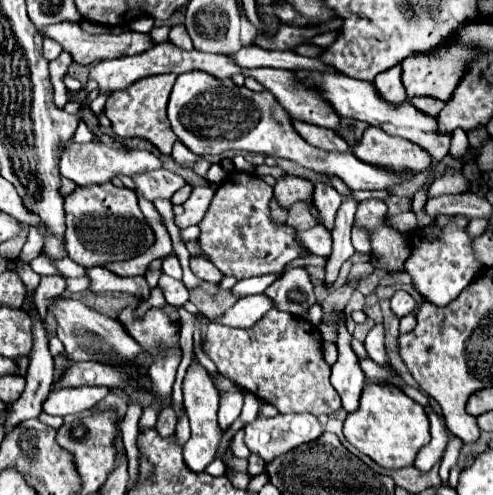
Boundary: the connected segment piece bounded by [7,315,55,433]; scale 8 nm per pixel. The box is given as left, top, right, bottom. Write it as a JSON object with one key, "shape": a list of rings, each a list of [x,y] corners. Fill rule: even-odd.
{"shape":[[[31,315],[33,321],[33,349],[29,353],[27,367],[27,387],[23,395],[11,405],[11,421],[7,421],[7,433],[21,421],[37,417],[41,413],[41,405],[47,397],[47,389],[55,377],[53,355],[49,351],[49,339],[43,323]]]}

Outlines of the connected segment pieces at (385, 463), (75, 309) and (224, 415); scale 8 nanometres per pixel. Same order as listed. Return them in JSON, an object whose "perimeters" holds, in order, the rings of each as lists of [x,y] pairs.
{"perimeters":[[[[365,385],[361,393],[361,405],[355,413],[349,413],[343,425],[345,439],[357,447],[361,453],[369,455],[377,465],[385,469],[403,469],[415,463],[417,453],[431,441],[429,435],[429,417],[425,409],[415,403],[411,397],[407,397],[401,389],[387,389],[387,385]]],[[[55,297],[49,303],[49,313],[57,319],[57,337],[63,341],[65,351],[69,359],[75,361],[99,361],[99,363],[111,363],[111,365],[123,365],[135,357],[135,353],[141,353],[139,343],[111,317],[89,309],[85,303],[77,299],[63,299]]],[[[221,393],[219,425],[223,431],[239,417],[241,407],[243,407],[243,393]]]]}

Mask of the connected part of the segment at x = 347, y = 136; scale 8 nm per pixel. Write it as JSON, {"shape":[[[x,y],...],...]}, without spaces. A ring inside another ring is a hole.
{"shape":[[[341,117],[341,123],[339,123],[339,129],[335,131],[339,137],[343,137],[347,141],[349,147],[355,147],[359,145],[365,129],[371,127],[367,121],[359,121],[359,119],[349,119],[349,117]]]}

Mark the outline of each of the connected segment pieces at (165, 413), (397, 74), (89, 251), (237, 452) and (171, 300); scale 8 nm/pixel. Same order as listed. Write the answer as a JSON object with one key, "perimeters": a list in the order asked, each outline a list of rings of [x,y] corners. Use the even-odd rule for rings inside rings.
{"perimeters":[[[[164,408],[158,415],[155,428],[161,437],[168,437],[173,434],[177,424],[177,417],[173,408]]],[[[393,65],[391,69],[379,73],[373,83],[379,89],[379,93],[391,103],[399,103],[399,101],[407,99],[407,93],[405,93],[403,81],[401,81],[401,65]]],[[[111,183],[79,187],[65,197],[67,209],[67,253],[83,267],[107,265],[113,261],[133,259],[145,253],[155,243],[155,233],[147,225],[137,197],[127,187],[115,187]]],[[[244,429],[235,434],[231,447],[233,454],[238,458],[247,459],[250,456],[251,453],[244,443]]],[[[161,273],[157,285],[159,285],[159,289],[165,293],[167,303],[173,305],[173,307],[179,307],[179,305],[183,305],[183,303],[189,299],[189,291],[187,291],[187,287],[183,285],[183,281],[177,281],[177,279],[173,279],[173,277],[165,275],[165,273]]]]}

